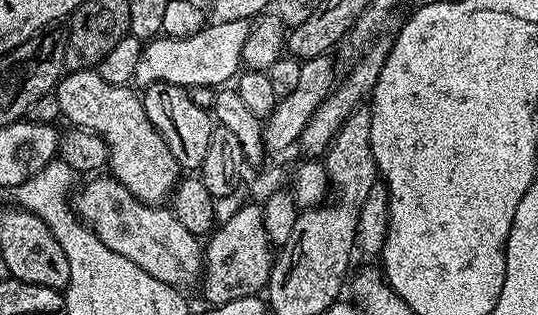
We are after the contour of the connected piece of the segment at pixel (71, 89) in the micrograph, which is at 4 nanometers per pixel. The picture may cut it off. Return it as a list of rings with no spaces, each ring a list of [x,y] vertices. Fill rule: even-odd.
[[[81,68],[78,72],[66,71],[57,83],[55,94],[59,98],[61,116],[69,119],[70,125],[99,134],[103,142],[107,142],[107,168],[112,179],[127,186],[127,190],[145,204],[161,206],[172,197],[183,170],[175,162],[175,154],[167,150],[167,142],[163,142],[159,130],[151,126],[151,118],[147,118],[141,96],[132,90],[124,84],[103,82],[94,69]]]

